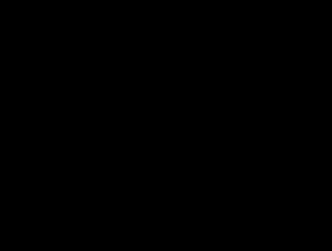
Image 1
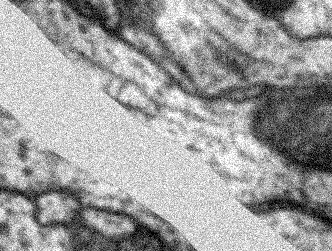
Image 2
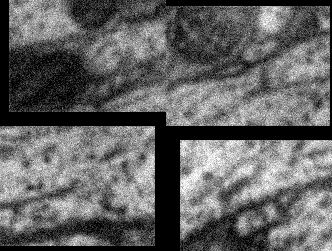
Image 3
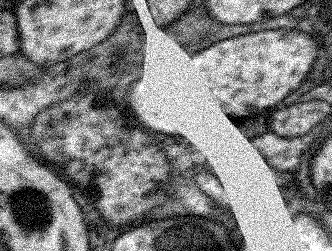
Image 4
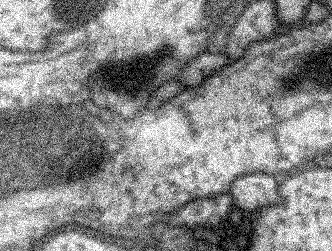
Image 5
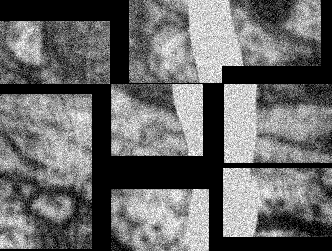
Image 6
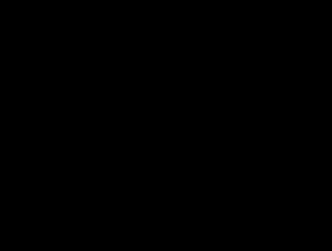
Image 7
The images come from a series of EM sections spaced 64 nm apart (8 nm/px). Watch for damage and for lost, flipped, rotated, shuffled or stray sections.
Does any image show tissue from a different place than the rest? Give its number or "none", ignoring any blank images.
4

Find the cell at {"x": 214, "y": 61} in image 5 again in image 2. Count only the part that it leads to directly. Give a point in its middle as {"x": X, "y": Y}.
{"x": 139, "y": 38}

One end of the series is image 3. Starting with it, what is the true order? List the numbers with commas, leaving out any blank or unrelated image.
3, 6, 2, 5

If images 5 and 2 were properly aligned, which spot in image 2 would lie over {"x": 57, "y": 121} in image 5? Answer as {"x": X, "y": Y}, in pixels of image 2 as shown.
{"x": 298, "y": 100}

